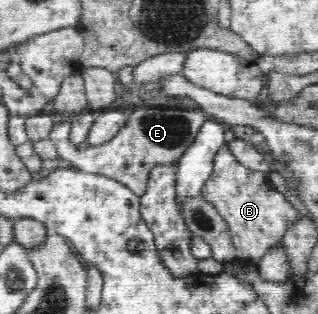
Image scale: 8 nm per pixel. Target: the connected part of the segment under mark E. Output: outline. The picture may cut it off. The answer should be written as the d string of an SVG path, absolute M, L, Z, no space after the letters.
M138 103L126 125L119 129L106 143L78 149L70 140L70 119L62 119L52 127L49 138L57 147L59 157L70 161L74 168L90 174L110 176L126 184L136 195L144 195L150 171L159 166L176 166L192 145L202 124L209 116L203 111L184 111L181 108L160 107L160 103Z

